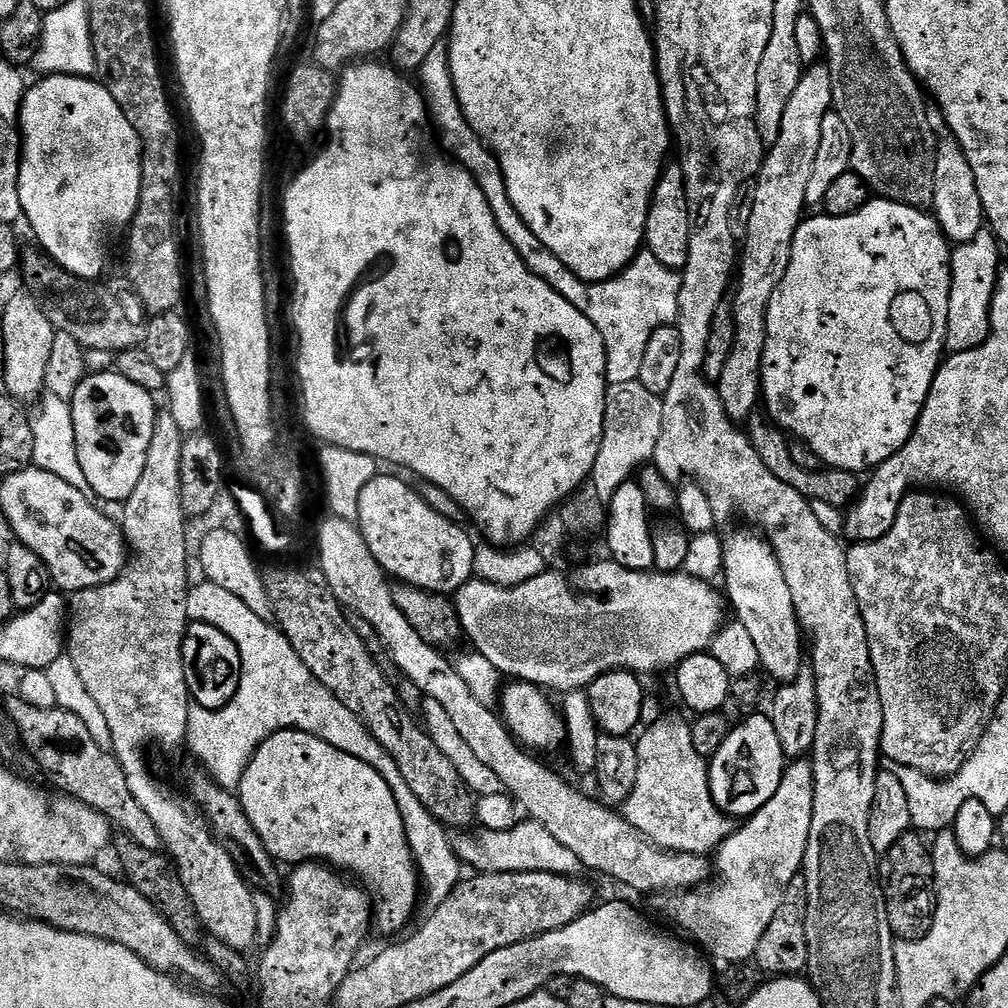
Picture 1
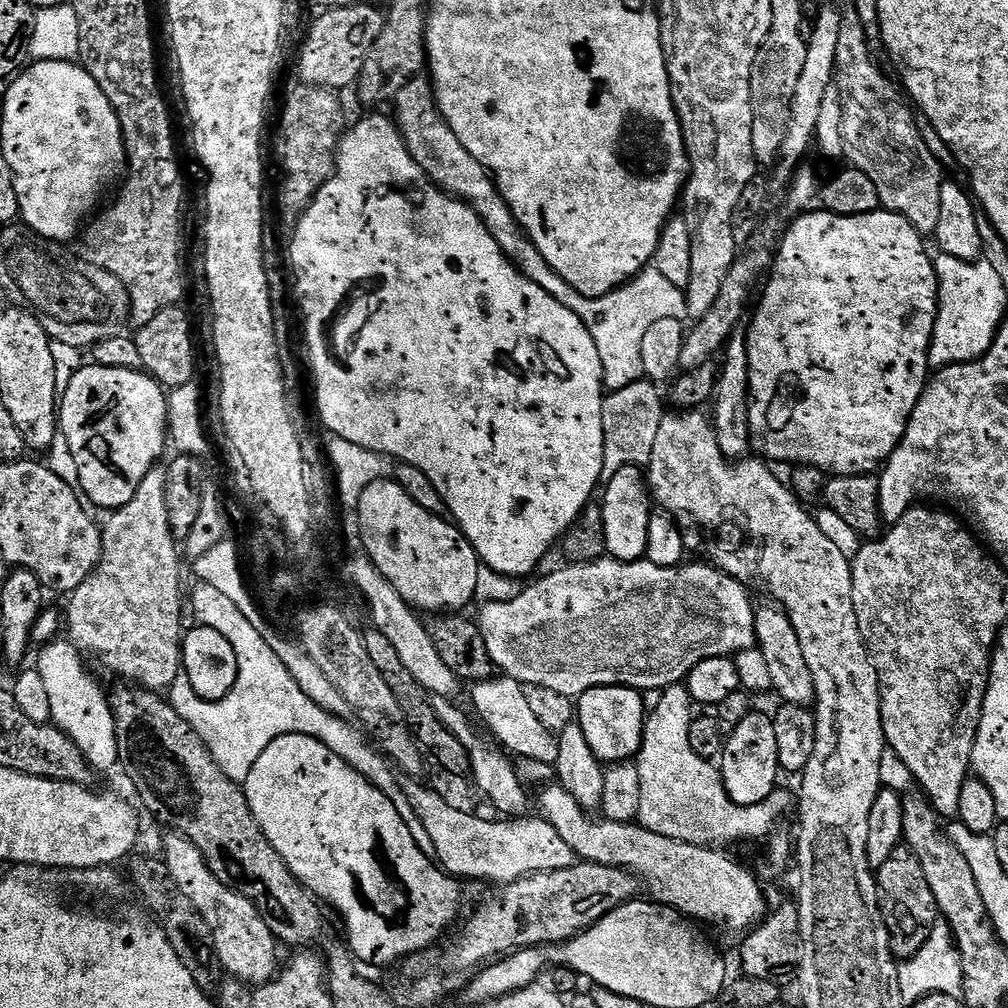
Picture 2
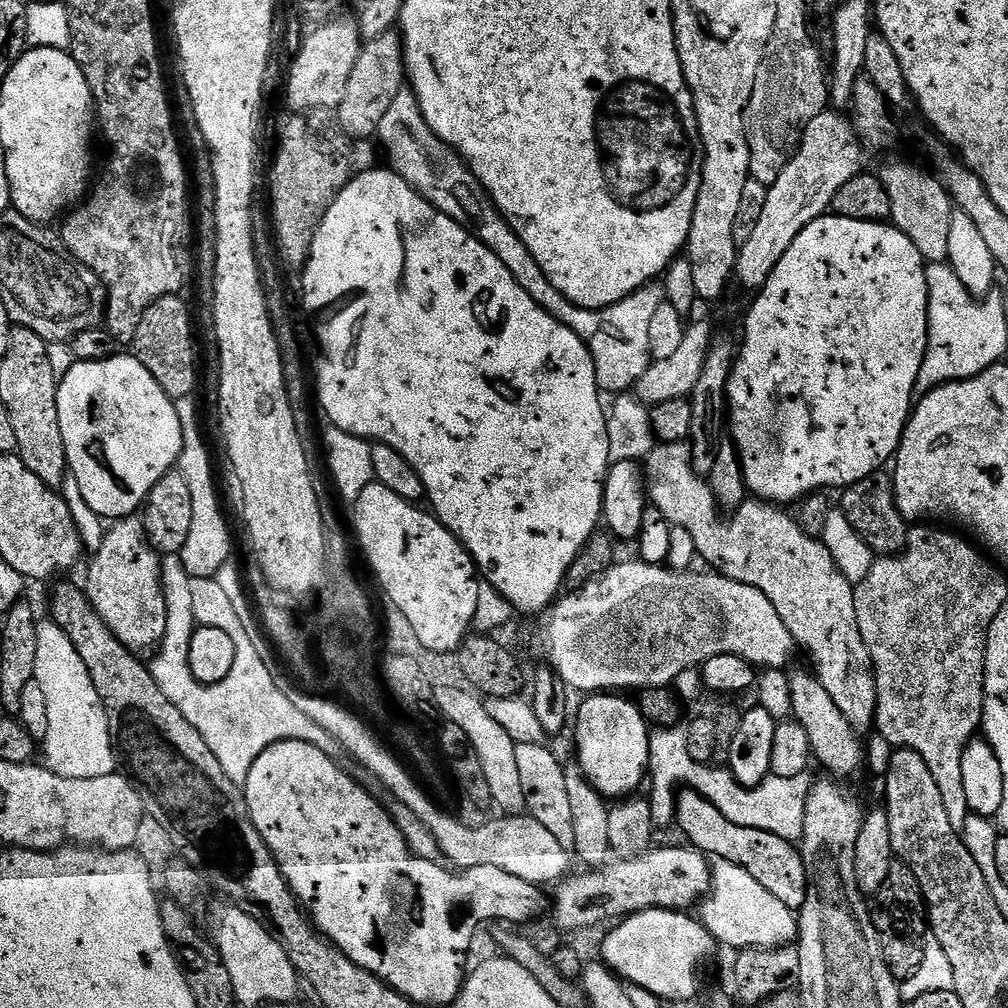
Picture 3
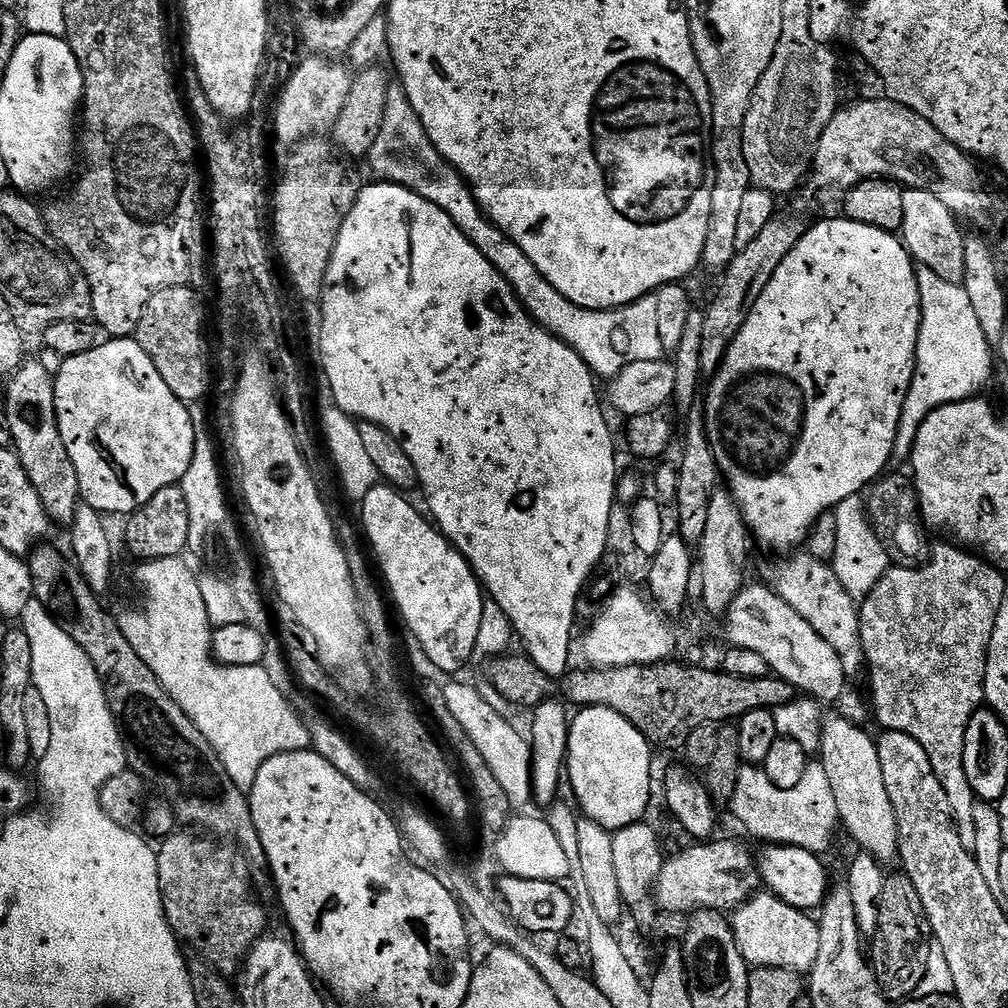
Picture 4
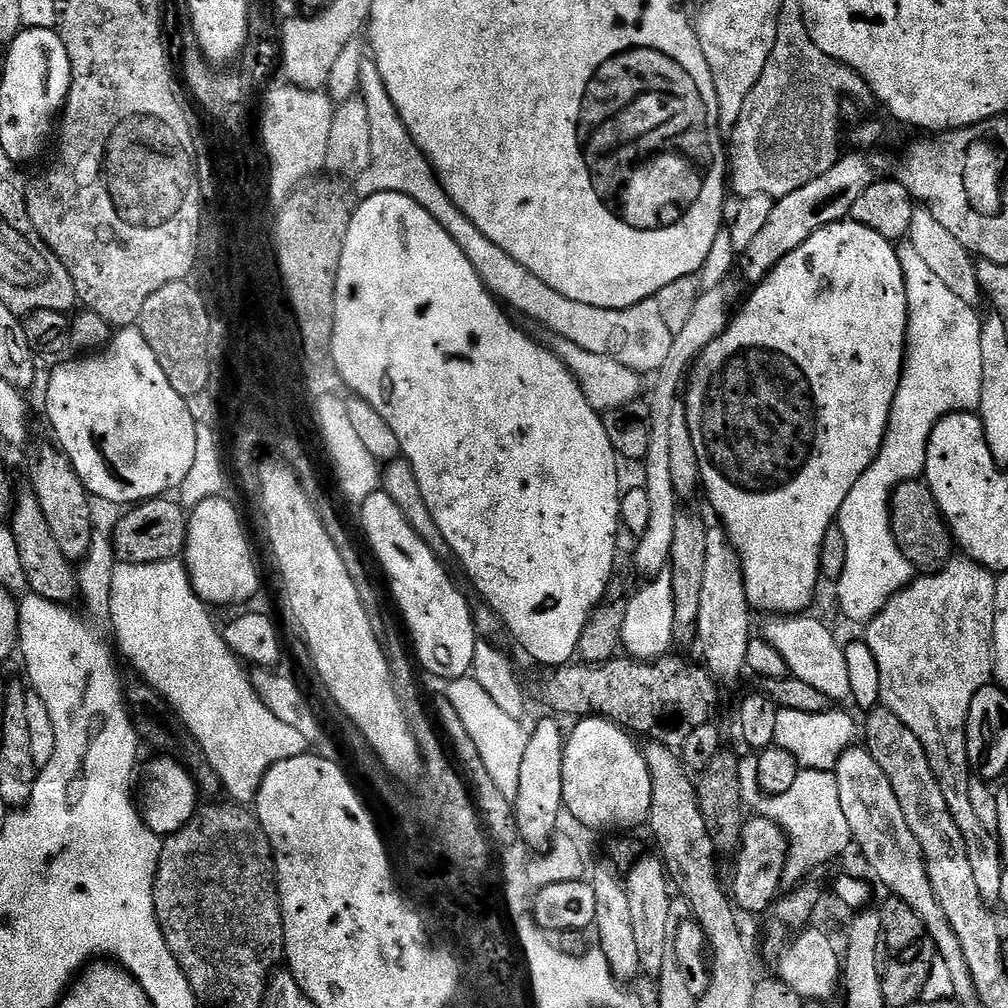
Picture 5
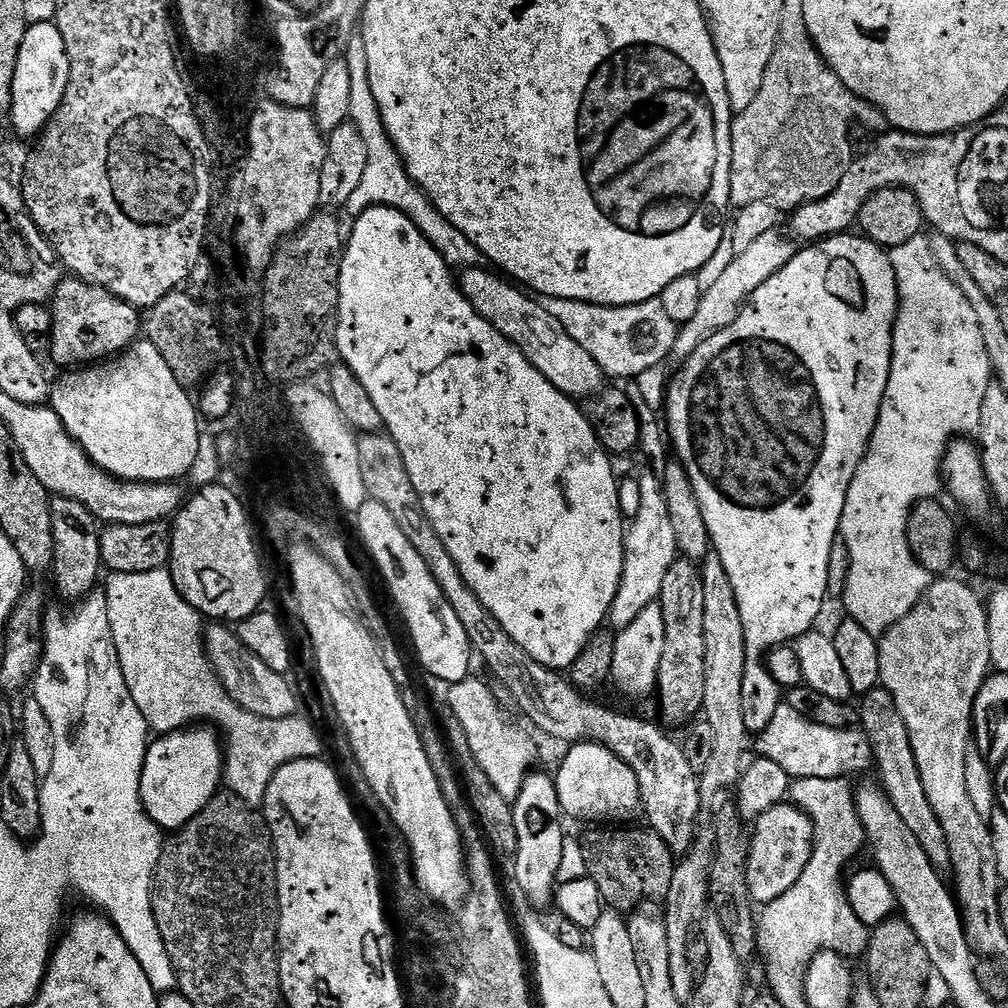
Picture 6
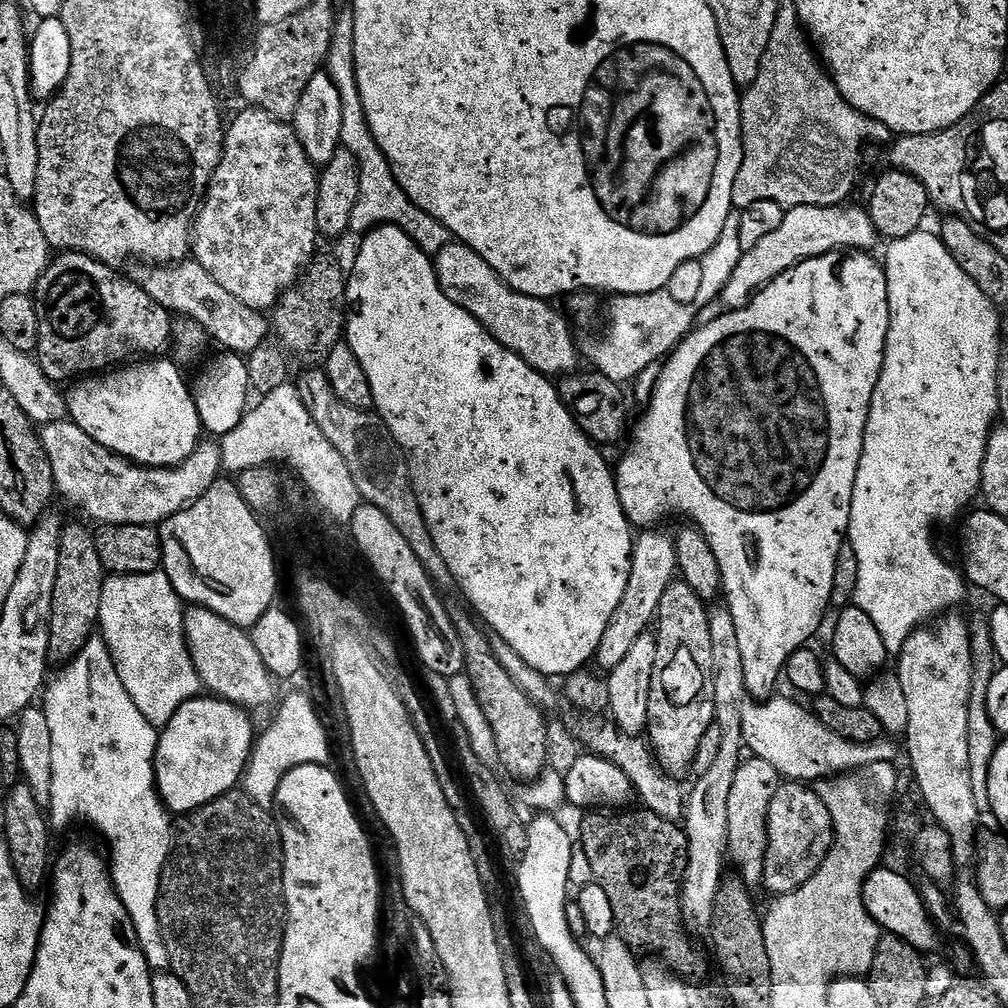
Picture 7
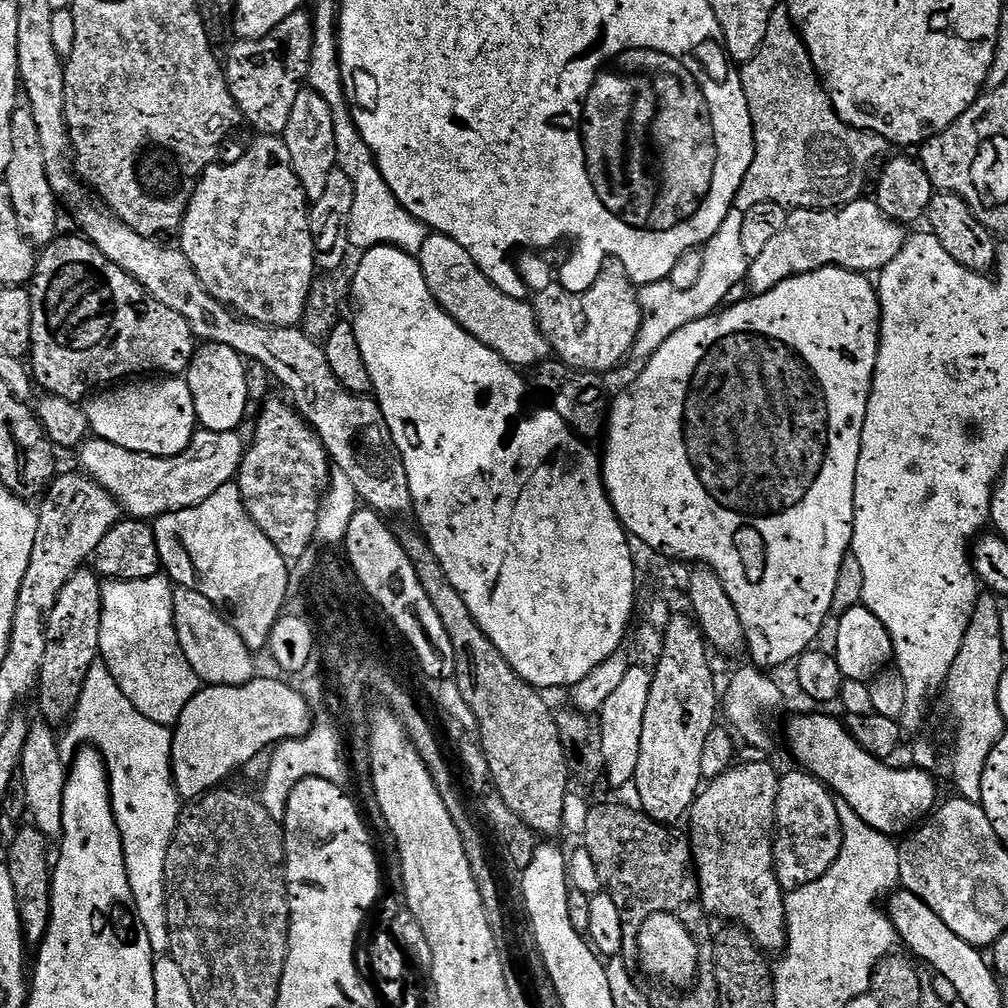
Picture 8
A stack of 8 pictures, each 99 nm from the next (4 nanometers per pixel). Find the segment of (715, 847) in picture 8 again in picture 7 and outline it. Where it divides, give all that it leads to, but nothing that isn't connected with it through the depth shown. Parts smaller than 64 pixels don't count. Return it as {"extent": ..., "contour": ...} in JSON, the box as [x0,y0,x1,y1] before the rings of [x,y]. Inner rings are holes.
{"extent":[727,758,782,886],"contour":[[[748,758],[741,763],[738,774],[734,778],[734,790],[730,790],[730,822],[728,823],[728,855],[727,859],[737,868],[739,879],[749,886],[760,886],[764,882],[764,863],[768,853],[768,811],[770,802],[774,802],[774,794],[778,794],[782,777],[778,770],[760,759]]]}

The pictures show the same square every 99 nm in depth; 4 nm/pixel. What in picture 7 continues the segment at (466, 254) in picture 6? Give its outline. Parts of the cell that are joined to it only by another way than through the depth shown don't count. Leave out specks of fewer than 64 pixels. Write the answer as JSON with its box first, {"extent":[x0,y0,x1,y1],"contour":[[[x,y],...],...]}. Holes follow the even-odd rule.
{"extent":[326,19,453,258],"contour":[[[337,19],[334,34],[330,42],[330,50],[326,61],[326,71],[338,88],[342,98],[342,134],[340,143],[354,158],[358,158],[360,167],[360,185],[358,186],[358,202],[352,215],[353,233],[367,234],[381,224],[392,224],[400,228],[413,240],[425,254],[435,258],[448,244],[453,243],[452,233],[438,222],[438,218],[430,218],[426,210],[414,206],[410,198],[398,186],[392,168],[382,150],[376,145],[374,134],[366,122],[366,114],[362,110],[362,98],[358,94],[358,74],[354,66],[354,26],[351,19]]]}

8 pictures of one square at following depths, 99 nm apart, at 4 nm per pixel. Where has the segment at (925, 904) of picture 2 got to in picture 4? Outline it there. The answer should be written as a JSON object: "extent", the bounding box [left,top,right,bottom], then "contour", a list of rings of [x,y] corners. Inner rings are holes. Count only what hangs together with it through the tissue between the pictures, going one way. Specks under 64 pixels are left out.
{"extent":[870,874,933,1002],"contour":[[[905,874],[889,875],[884,881],[882,898],[878,902],[878,926],[870,937],[870,967],[885,1000],[903,1002],[916,996],[918,982],[922,982],[922,974],[926,974],[926,962],[933,951],[930,922],[922,899],[915,892],[914,883]]]}

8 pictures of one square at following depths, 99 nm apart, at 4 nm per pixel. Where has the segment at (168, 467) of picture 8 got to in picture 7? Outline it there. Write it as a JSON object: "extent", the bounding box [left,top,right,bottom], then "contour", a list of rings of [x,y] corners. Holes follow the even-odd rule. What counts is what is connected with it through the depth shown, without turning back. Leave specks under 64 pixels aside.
{"extent":[39,418,222,526],"contour":[[[68,418],[62,422],[43,425],[39,429],[39,434],[42,446],[46,450],[46,458],[50,460],[50,470],[54,474],[57,493],[61,497],[64,495],[74,507],[81,508],[90,519],[97,520],[97,525],[100,526],[105,524],[159,526],[174,514],[198,502],[198,498],[202,498],[202,494],[206,494],[206,490],[210,490],[210,486],[214,486],[222,476],[220,452],[207,442],[197,444],[190,458],[186,458],[181,464],[175,464],[172,468],[145,468],[106,450],[106,446],[94,442],[94,438],[86,434],[86,430],[82,430]]]}

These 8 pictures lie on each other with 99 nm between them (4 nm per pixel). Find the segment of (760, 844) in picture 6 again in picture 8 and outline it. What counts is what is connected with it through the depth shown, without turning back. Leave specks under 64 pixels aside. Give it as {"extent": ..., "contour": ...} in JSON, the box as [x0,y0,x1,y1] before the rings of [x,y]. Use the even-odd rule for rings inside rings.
{"extent":[774,772,842,893],"contour":[[[811,772],[783,773],[776,799],[776,831],[774,862],[776,877],[785,893],[798,890],[826,874],[842,850],[842,822],[838,818],[837,797],[828,785]]]}

